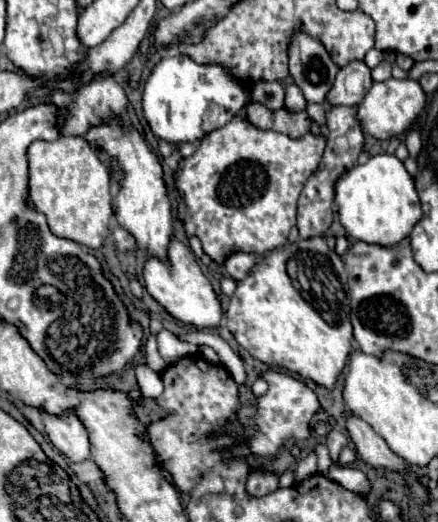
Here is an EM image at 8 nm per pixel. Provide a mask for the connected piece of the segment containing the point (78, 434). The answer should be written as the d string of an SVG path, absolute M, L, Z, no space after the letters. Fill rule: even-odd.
M42 411L46 433L52 441L52 445L64 453L70 461L82 463L90 457L90 445L88 445L88 433L84 425L76 419L76 415L68 413L66 417L52 417Z

